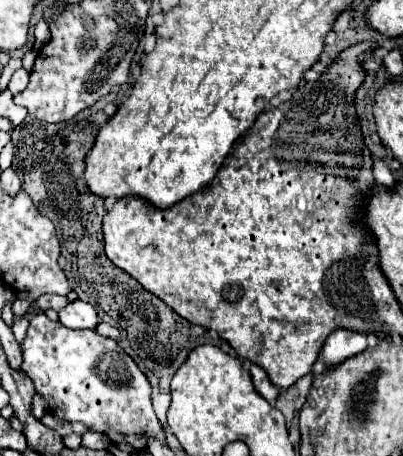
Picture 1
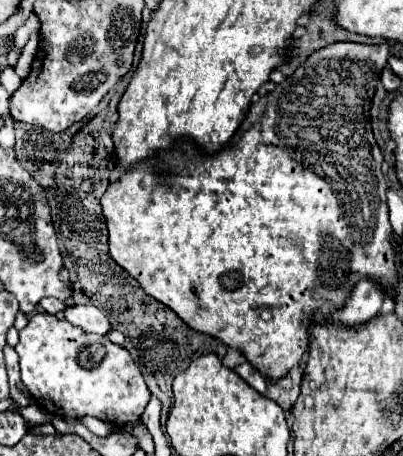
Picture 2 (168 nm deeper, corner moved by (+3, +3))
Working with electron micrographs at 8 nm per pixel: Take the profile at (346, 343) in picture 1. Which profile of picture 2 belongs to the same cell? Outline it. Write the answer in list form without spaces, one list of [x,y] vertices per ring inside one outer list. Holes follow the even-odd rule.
[[[364,279],[354,287],[344,309],[338,311],[338,319],[344,327],[358,327],[374,319],[380,313],[382,303],[384,303],[384,295],[380,295],[380,287]]]

